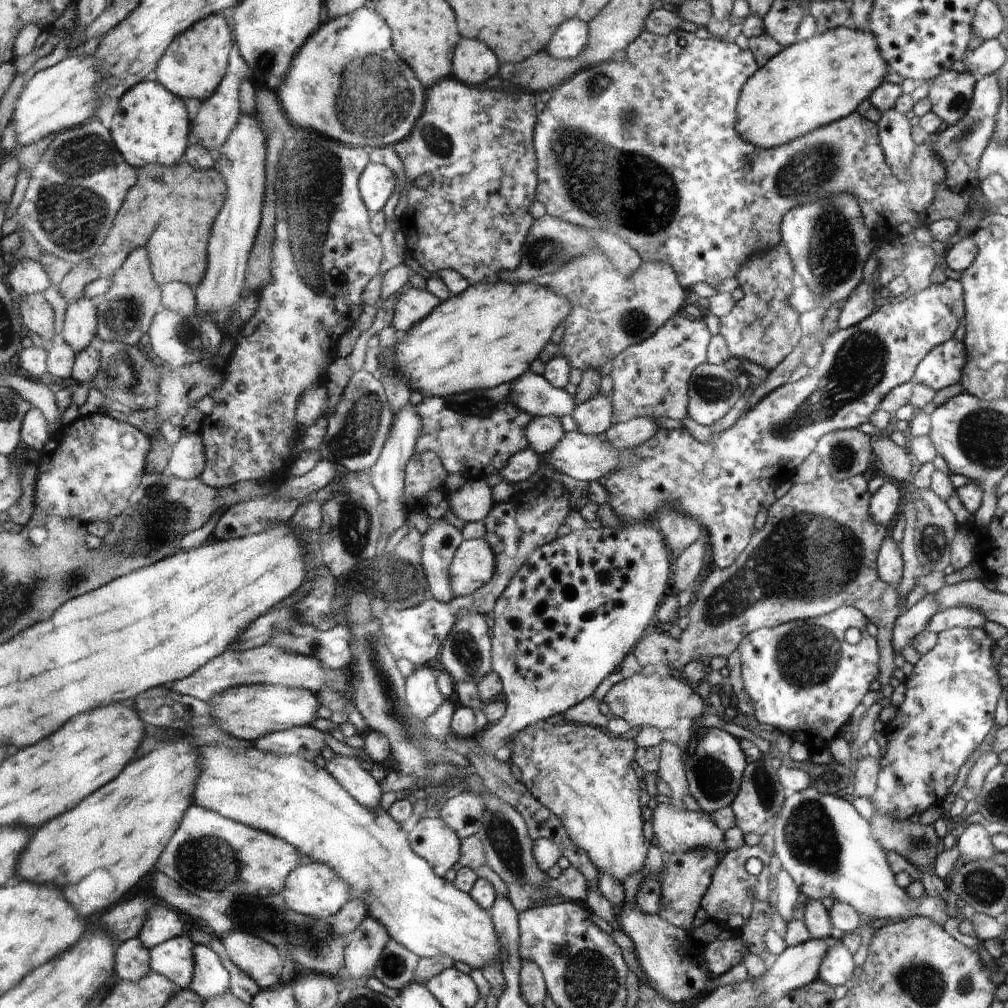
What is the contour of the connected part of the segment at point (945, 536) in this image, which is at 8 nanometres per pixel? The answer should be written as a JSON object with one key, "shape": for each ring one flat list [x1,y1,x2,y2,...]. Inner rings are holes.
{"shape":[[932,488,928,490,914,489,911,492,912,502,916,509,915,522,915,555,926,572,944,571,951,564,951,544,960,525,945,502,942,502]]}

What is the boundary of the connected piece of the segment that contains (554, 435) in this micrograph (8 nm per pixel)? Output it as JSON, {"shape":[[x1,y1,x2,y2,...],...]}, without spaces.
{"shape":[[535,416,526,427,529,447,539,455,552,452,564,436,561,418,557,416]]}

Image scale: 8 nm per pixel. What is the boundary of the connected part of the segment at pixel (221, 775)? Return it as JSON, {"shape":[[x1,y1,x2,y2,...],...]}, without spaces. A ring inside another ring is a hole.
{"shape":[[204,746,204,760,210,764,206,764,206,776,202,776,202,784,197,784,196,794,198,794,198,804,210,808,210,810,216,810,216,812,222,812,224,816,230,816,242,824,250,824,252,828,262,828,266,832,274,832,280,840,286,840,288,844,293,844,294,848,301,852,301,855,308,857,311,862,316,864,326,864,330,866,338,873,338,876,342,877,342,880,350,886,350,899,360,900,366,904,366,918,370,917,372,920,377,920,386,927,386,932,391,939,396,940,398,944,402,944,404,948,410,950,418,957,430,957,438,958,440,960,449,959,451,963,459,961,464,962,472,969,482,969,484,964,492,964,494,960,500,961,500,944,498,944,498,933,496,925,493,923,493,917,490,912,486,912,481,905,477,903,470,896,470,893,462,892,456,885,450,881,439,877,436,870,432,868,432,865,425,859,425,857,418,856,412,849,412,843,409,840,408,833,402,828,402,824,394,820,392,816,382,808,376,808,372,810,366,808,364,804,360,804,354,800,352,796,344,788,341,783,329,773,325,767,319,767,313,760,306,760,302,756,280,756,270,753,262,752,256,747,250,746,250,748,230,748,230,746]]}

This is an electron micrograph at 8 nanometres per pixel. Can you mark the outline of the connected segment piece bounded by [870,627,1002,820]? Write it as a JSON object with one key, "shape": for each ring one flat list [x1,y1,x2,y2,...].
{"shape":[[946,628,938,635,938,642,936,646,920,656,920,659,913,665,912,673,905,680,906,692,904,692,904,701,897,708,896,716,892,722,886,723,884,726,884,736,888,740,886,746,886,754,880,760,880,772,878,772,876,792,870,799,871,804,876,806,876,810,880,814,890,814,894,818,900,818,900,820,909,819,912,815,921,815,924,810,934,806,938,800,942,800,940,796,946,796,950,792,950,786,956,782,956,774,960,770,960,766,968,760,968,756,972,754,972,750,990,734,992,726,994,726,994,708,996,708,996,702,1000,700,1000,680,994,670,994,662,992,662,992,648,994,648,994,639,983,628]]}

